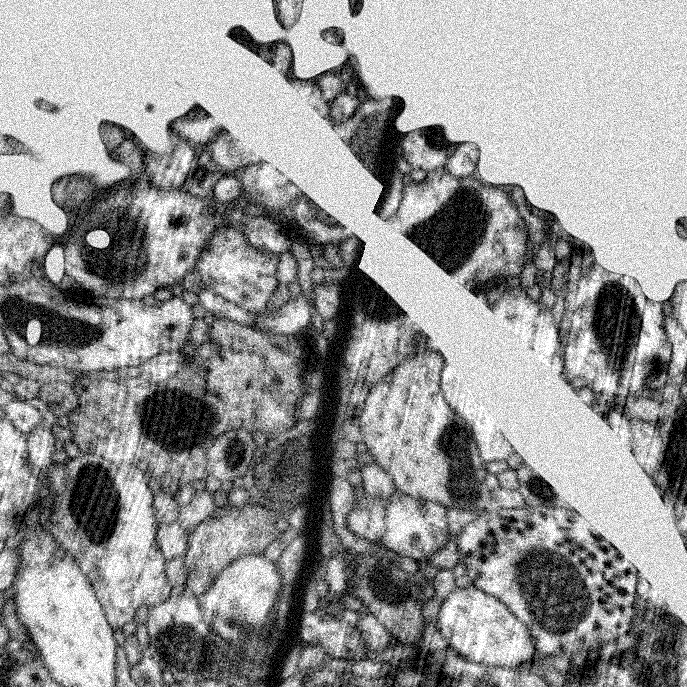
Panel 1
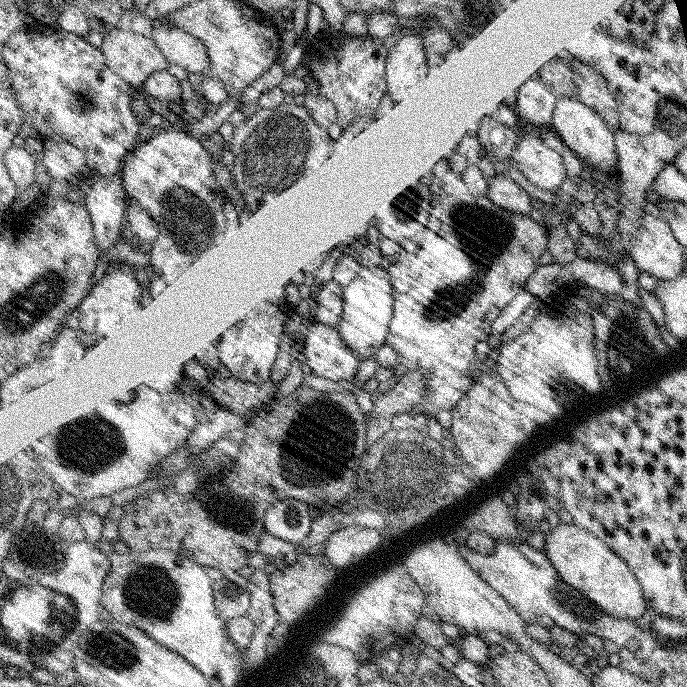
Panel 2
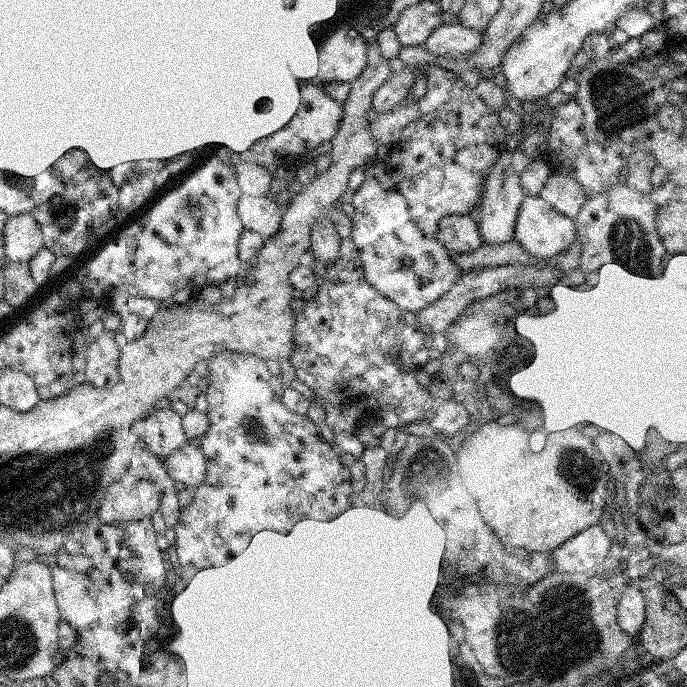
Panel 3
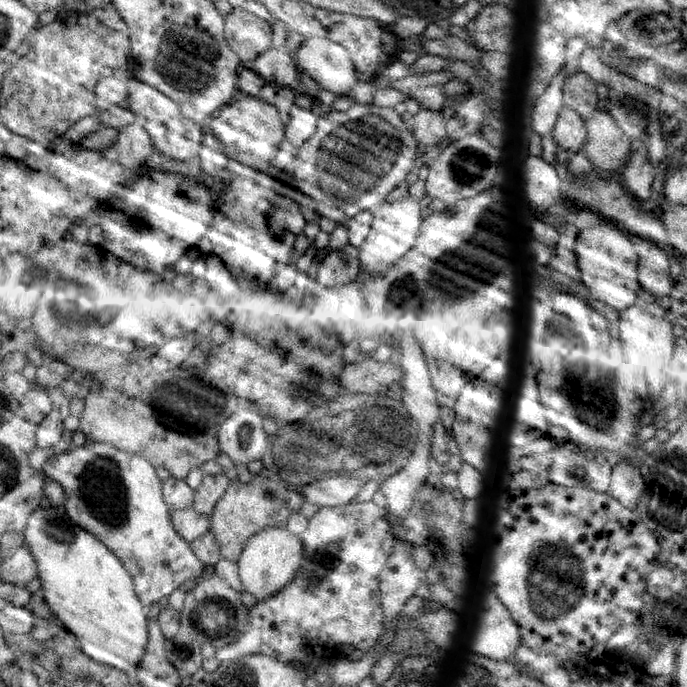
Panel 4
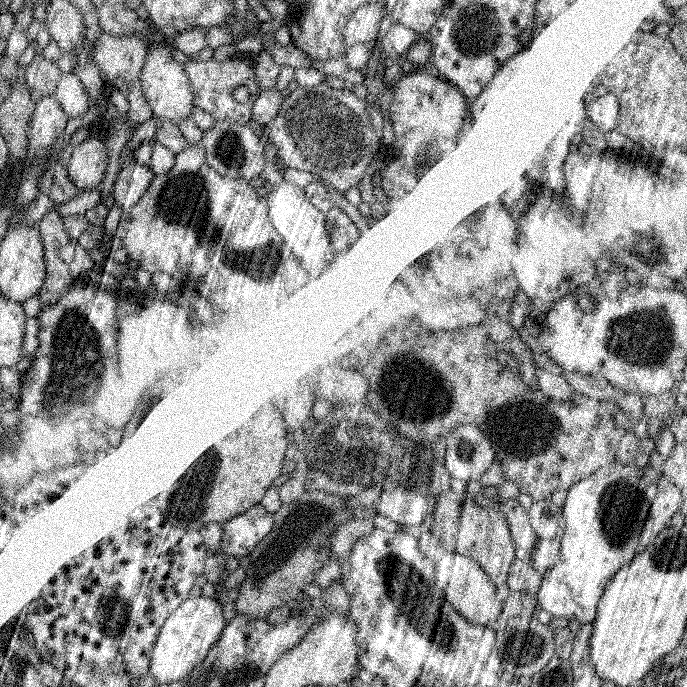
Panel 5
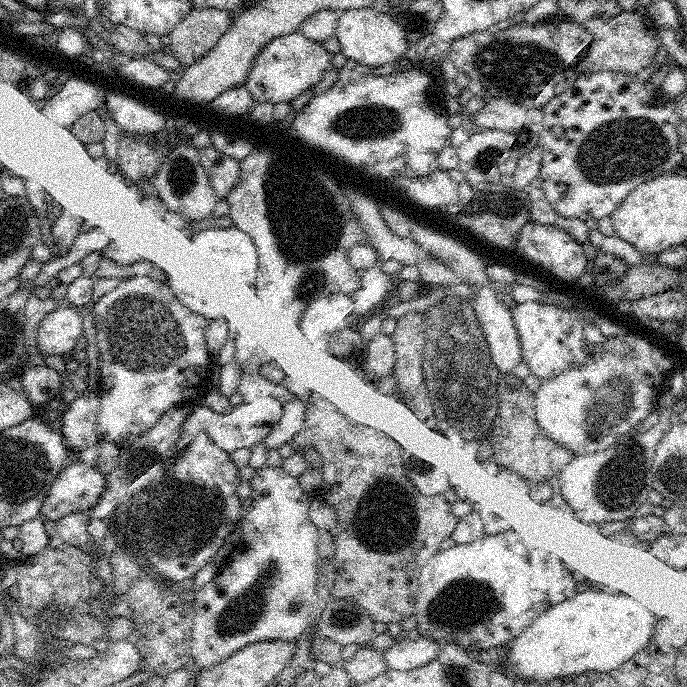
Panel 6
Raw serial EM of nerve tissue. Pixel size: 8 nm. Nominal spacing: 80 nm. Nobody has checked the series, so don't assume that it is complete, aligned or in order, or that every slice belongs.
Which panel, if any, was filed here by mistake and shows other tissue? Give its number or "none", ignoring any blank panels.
3

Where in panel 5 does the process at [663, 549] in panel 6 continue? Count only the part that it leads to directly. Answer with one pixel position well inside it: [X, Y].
[584, 684]

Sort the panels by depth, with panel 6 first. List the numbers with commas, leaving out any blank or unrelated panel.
6, 1, 4, 5, 2

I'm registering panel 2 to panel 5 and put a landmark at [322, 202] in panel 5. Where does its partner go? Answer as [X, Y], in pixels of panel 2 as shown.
[337, 279]

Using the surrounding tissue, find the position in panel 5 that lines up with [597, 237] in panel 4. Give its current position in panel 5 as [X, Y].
[31, 222]

